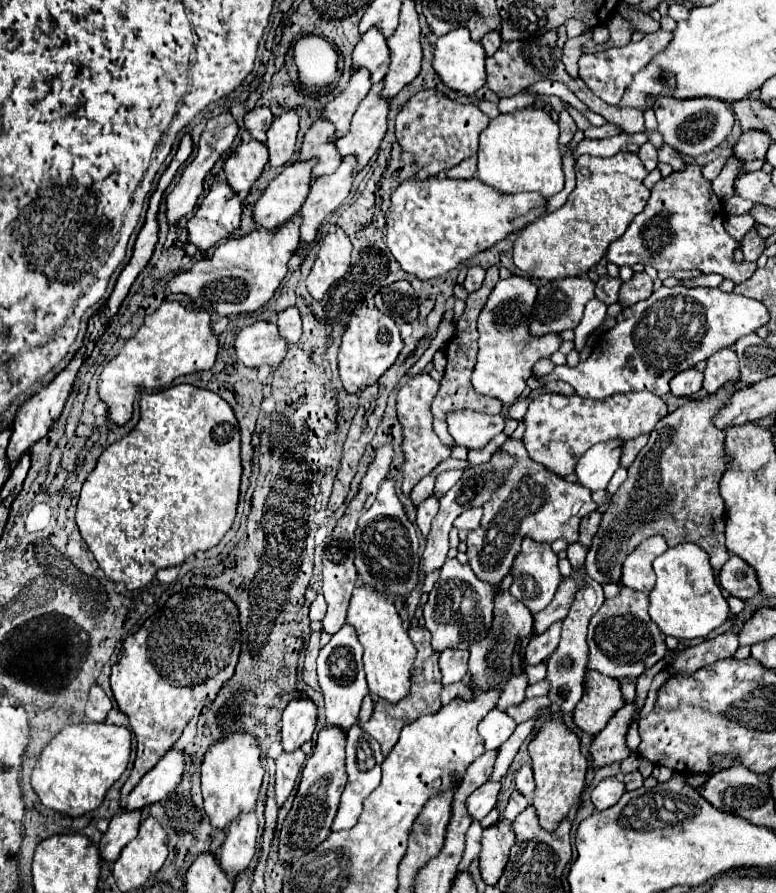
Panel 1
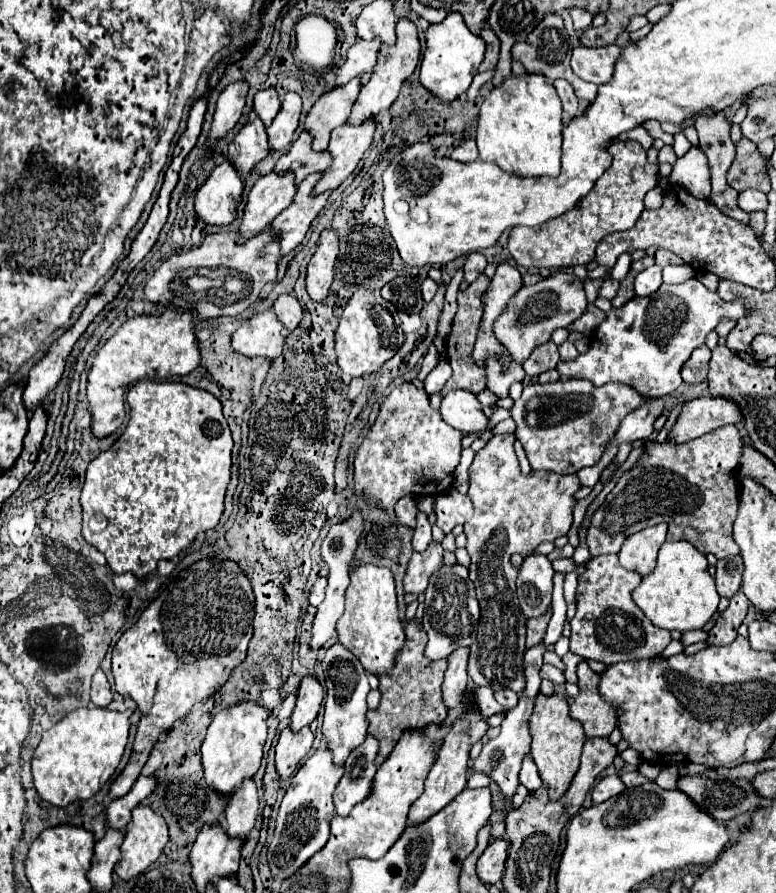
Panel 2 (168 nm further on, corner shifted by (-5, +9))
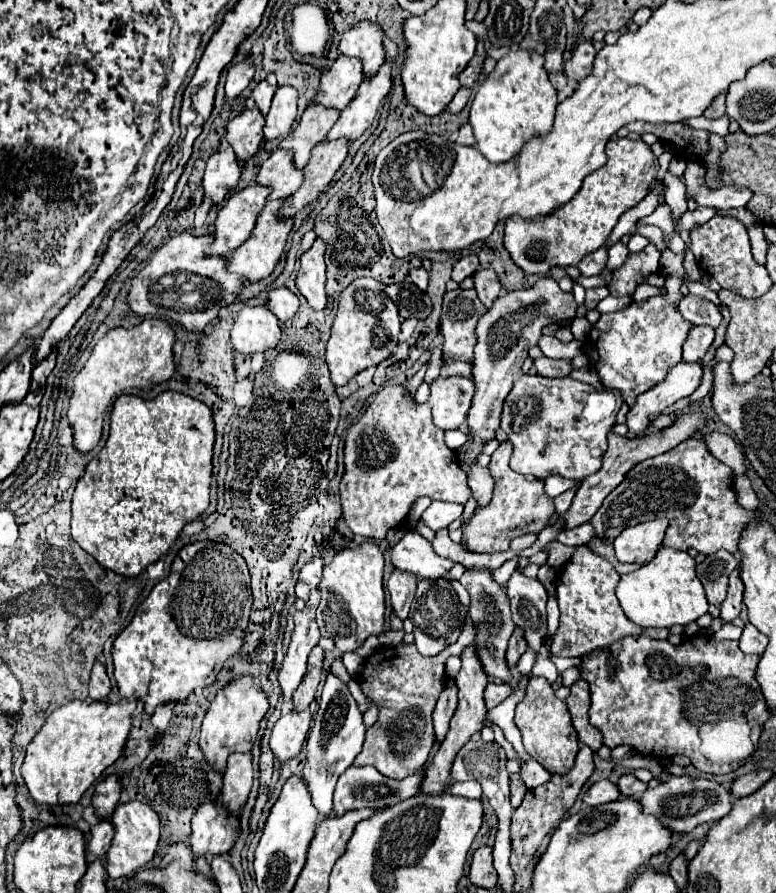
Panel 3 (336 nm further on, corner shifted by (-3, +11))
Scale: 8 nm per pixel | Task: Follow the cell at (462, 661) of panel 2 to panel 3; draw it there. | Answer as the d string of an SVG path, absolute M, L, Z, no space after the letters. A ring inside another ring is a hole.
M449 680L443 692L439 694L437 706L433 710L433 726L435 726L435 740L437 744L443 742L447 730L449 730L449 720L455 714L457 708L457 692L455 692L455 682Z

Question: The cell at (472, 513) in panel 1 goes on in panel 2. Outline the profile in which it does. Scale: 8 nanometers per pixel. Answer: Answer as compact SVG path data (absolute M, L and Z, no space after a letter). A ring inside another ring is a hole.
M455 488L445 490L435 502L437 526L449 534L457 524L465 524L473 516L473 502L469 494L461 494Z

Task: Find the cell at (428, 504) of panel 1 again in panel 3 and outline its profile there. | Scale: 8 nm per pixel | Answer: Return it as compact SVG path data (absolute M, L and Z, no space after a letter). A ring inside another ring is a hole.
M407 532L399 544L393 546L391 564L395 570L415 574L417 582L421 582L443 578L455 562L435 554L433 546L419 536L419 532Z

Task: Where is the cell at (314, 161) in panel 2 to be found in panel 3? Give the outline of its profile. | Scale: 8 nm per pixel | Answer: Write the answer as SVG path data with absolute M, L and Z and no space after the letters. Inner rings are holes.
M275 150L259 168L257 184L271 188L269 200L287 198L299 190L303 182L303 172L291 168L291 152Z

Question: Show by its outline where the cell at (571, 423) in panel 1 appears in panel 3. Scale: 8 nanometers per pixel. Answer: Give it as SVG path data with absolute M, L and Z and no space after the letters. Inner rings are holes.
M539 374L521 376L503 404L503 418L501 418L501 428L509 436L509 442L513 444L511 468L523 476L531 474L539 480L557 474L581 482L583 478L595 474L601 468L601 458L607 450L607 434L615 424L615 416L621 404L623 400L617 390L599 392L573 378L543 378Z

